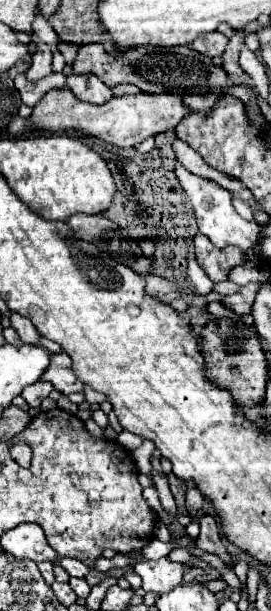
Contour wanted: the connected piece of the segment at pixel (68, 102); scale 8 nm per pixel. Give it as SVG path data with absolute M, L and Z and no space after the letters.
M68 88L62 90L50 90L32 110L32 116L28 118L30 124L36 126L36 130L80 130L84 134L90 134L106 144L114 144L118 148L132 148L146 140L148 136L166 132L176 128L180 118L188 114L186 106L182 106L182 98L176 94L136 94L136 96L120 96L112 98L106 106L90 106L86 102L78 102L74 94L68 92Z

